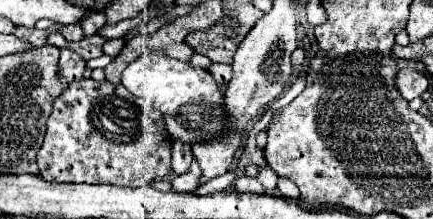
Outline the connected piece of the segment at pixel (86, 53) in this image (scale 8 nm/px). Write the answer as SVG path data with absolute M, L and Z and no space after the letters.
M95 34L95 36L83 38L81 42L73 42L73 44L71 44L71 50L75 50L75 52L87 62L87 60L97 58L97 56L103 54L103 50L101 50L103 44L105 44L105 38L101 38L101 36Z

